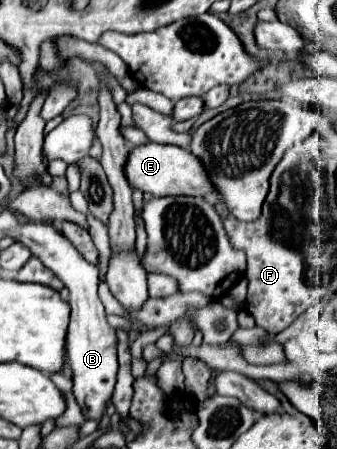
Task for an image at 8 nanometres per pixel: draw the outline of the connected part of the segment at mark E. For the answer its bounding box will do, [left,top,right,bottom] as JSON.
[125,143,217,197]

